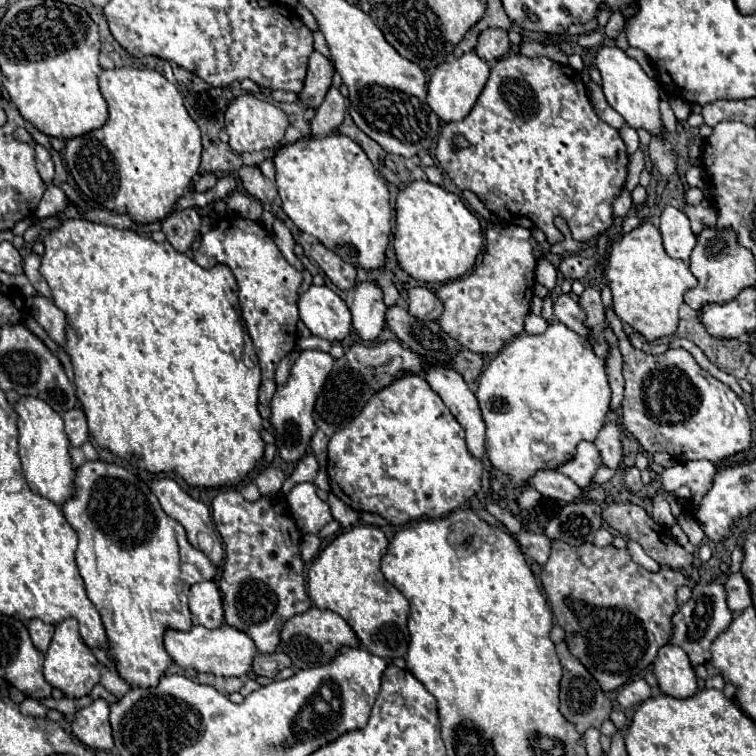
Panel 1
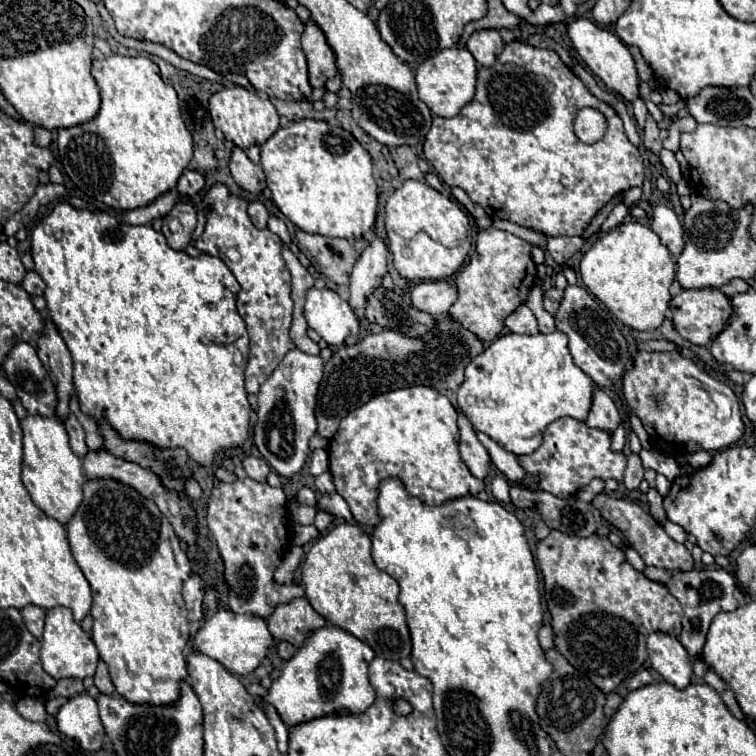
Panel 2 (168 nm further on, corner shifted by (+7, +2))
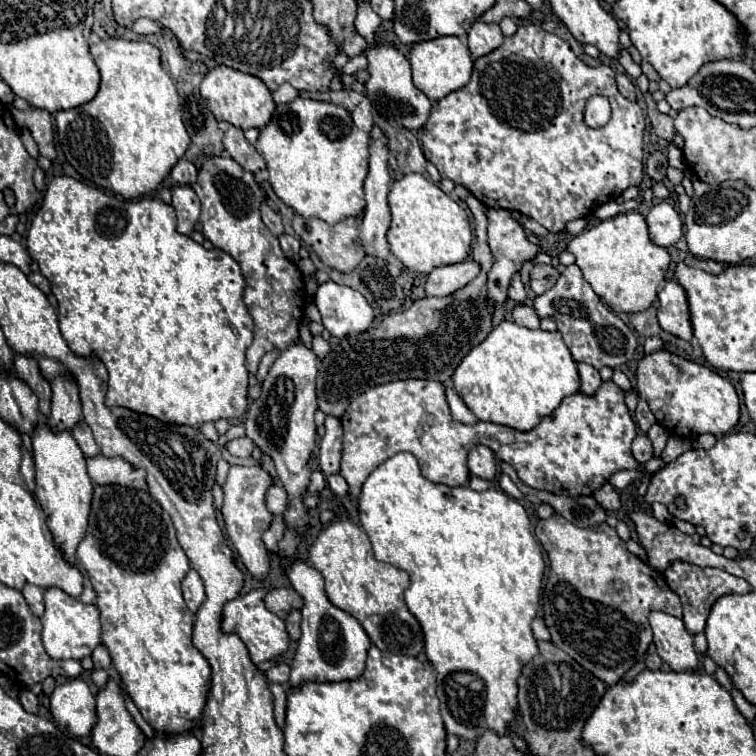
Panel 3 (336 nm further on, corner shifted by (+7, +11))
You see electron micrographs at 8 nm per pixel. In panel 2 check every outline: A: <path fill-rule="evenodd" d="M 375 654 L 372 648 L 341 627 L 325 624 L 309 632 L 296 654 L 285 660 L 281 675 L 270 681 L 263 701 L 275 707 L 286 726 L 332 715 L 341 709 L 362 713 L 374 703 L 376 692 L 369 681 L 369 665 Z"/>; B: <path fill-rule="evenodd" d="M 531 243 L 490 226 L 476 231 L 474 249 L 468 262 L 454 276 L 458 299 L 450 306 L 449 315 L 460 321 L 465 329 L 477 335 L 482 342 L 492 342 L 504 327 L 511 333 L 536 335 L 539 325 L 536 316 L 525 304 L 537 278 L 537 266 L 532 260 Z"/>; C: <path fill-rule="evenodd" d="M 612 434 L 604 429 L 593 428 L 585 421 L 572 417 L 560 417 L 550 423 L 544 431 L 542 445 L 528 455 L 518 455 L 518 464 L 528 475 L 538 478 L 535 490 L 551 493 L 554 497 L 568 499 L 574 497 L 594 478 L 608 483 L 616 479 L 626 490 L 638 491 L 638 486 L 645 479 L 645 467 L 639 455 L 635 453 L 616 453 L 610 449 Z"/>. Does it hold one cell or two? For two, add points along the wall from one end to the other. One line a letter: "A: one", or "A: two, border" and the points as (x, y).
A: one
B: two, border (524, 304), (520, 304), (504, 320), (505, 326)
C: two, border (628, 453), (623, 473), (623, 483)

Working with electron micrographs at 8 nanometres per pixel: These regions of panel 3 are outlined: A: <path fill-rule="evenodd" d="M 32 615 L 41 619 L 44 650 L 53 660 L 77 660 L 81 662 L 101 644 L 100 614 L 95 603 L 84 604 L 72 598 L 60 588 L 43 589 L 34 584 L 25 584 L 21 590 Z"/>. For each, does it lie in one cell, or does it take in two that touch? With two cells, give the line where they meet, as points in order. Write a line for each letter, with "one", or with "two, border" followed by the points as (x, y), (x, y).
A: two, border (45, 589), (43, 592), (44, 609), (41, 619)

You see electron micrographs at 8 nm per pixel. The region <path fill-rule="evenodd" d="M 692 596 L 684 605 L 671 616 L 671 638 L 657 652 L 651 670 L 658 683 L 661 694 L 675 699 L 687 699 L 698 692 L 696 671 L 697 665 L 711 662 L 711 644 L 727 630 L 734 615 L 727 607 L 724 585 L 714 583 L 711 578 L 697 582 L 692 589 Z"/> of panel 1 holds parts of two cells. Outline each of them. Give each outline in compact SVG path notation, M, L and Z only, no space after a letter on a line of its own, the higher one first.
M711 578L707 583L704 583L704 580L697 582L692 594L693 597L684 605L678 606L678 610L670 618L672 631L668 644L681 647L687 653L690 664L695 668L697 665L711 662L711 644L727 630L734 615L727 607L724 585L714 583Z
M665 644L659 648L651 670L661 694L687 699L699 691L696 671L681 647Z

